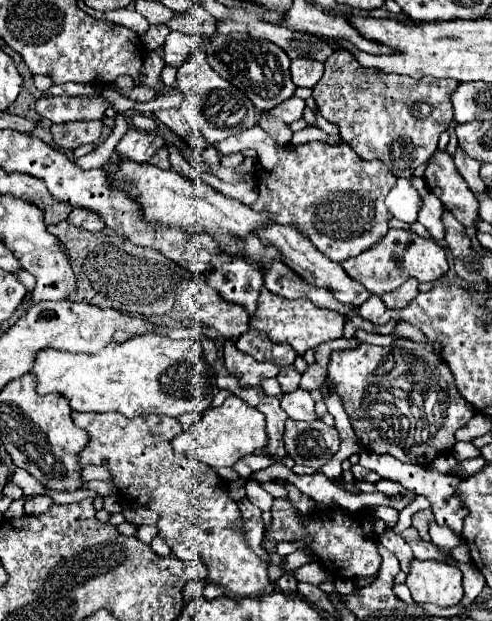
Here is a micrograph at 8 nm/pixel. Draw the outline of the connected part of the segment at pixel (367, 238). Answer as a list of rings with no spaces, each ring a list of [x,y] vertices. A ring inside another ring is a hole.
[[[259,125],[251,127],[249,131],[243,131],[241,135],[235,135],[233,139],[235,139],[235,149],[255,149],[257,151],[257,173],[259,175],[255,175],[255,177],[257,177],[259,197],[251,205],[251,209],[257,213],[263,213],[263,211],[271,213],[275,223],[301,227],[301,231],[305,231],[305,235],[309,235],[313,245],[319,251],[325,251],[333,261],[341,263],[347,257],[359,255],[369,245],[375,245],[379,239],[383,239],[383,235],[387,233],[387,229],[389,229],[387,223],[389,223],[391,215],[387,213],[387,207],[383,201],[397,179],[385,167],[385,163],[381,163],[377,159],[365,161],[365,159],[357,157],[355,151],[351,149],[351,145],[345,141],[341,141],[337,145],[327,145],[327,141],[309,141],[309,143],[297,145],[291,151],[283,151],[283,145],[273,141]],[[317,213],[323,213],[321,215],[321,221],[325,223],[323,229],[315,223]]]

